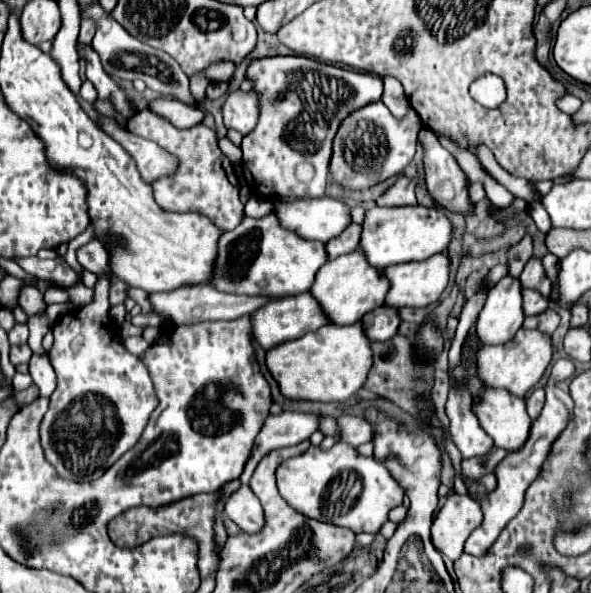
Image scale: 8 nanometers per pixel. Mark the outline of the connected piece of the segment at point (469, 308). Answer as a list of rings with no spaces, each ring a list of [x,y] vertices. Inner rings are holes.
[[[477,291],[463,307],[461,311],[461,317],[459,317],[459,325],[457,325],[457,331],[455,331],[455,337],[453,337],[453,343],[451,343],[451,349],[449,349],[449,363],[455,363],[459,359],[459,351],[461,351],[461,345],[467,337],[467,331],[477,323],[477,317],[485,305],[485,297],[487,293],[485,291]]]

